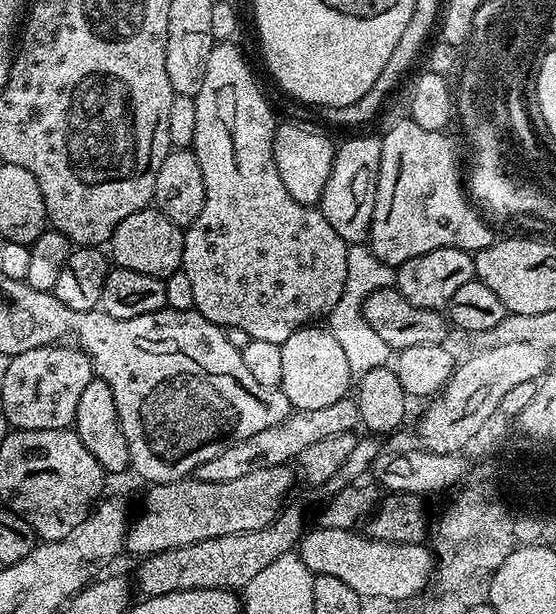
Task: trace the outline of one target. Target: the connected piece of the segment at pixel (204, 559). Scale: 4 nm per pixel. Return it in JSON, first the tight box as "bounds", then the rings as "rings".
{"bounds":[135,504,310,598],"rings":[[[288,504],[276,515],[276,519],[266,524],[266,528],[258,528],[254,532],[234,532],[230,536],[214,536],[214,540],[202,540],[198,544],[186,544],[161,554],[149,554],[136,570],[135,589],[139,593],[141,590],[144,598],[187,590],[243,591],[250,580],[262,572],[262,568],[274,564],[278,556],[293,553],[309,526],[310,510],[308,514],[306,507]]]}

